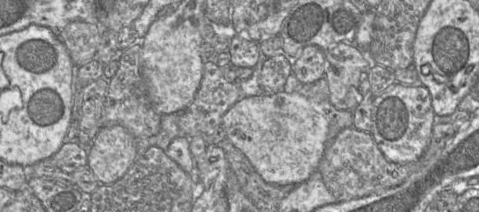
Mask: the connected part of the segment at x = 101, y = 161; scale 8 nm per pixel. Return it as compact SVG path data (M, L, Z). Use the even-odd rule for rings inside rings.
M103 126L88 147L87 166L100 184L119 180L138 157L138 140L123 126Z

